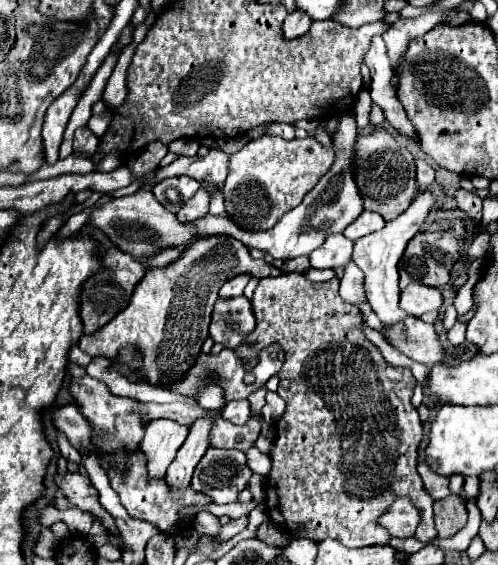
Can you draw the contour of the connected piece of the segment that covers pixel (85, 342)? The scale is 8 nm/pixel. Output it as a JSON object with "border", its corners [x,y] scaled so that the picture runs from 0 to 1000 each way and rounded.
{"border":[[[406,419],[390,427],[353,465],[297,480],[273,504],[257,543],[201,586],[165,593],[157,614],[181,632],[201,628],[213,635],[233,635],[241,618],[269,614],[285,625],[285,642],[273,664],[281,671],[289,667],[289,678],[305,685],[349,688],[373,671],[378,657],[402,632],[402,618],[418,596],[426,540],[438,529],[442,508],[482,483],[502,483],[510,490],[554,490],[566,487],[566,476],[534,465],[530,458],[510,458],[502,441],[470,419]]]}

